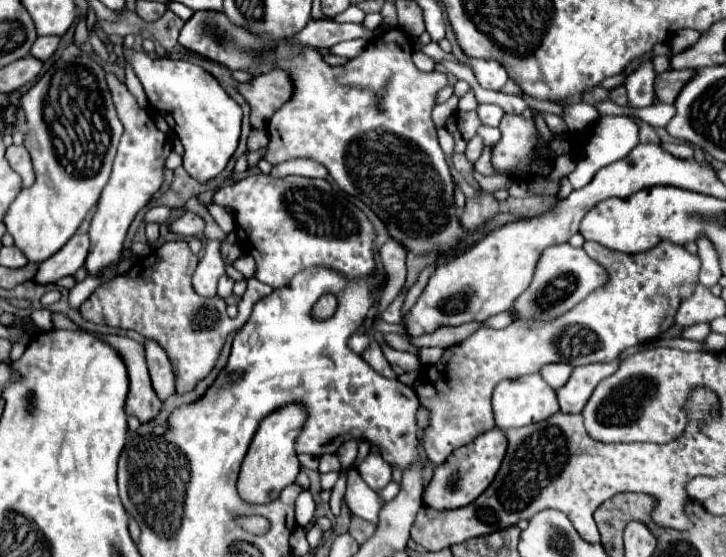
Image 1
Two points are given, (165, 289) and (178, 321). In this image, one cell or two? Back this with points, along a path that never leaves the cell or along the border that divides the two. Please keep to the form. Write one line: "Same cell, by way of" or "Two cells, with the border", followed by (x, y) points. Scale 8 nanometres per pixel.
Same cell, by way of (181, 304)

